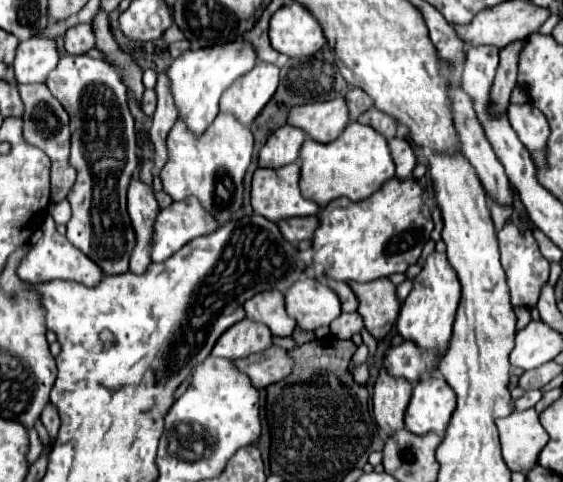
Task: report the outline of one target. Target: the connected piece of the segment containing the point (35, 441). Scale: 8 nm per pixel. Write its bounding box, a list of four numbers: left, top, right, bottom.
[27,430,41,464]

